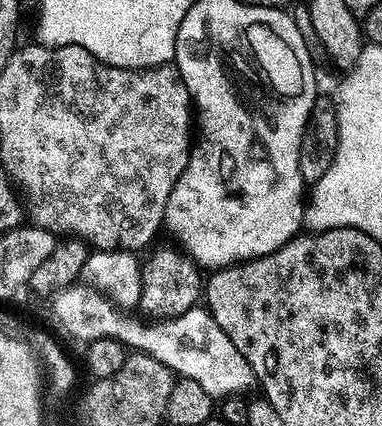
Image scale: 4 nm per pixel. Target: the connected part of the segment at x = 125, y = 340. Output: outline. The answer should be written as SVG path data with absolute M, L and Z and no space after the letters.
M81 283L75 284L69 289L63 289L53 298L52 304L54 304L54 313L58 316L63 331L71 333L76 340L82 341L81 343L114 337L119 343L126 346L127 350L147 353L149 357L160 359L160 363L164 363L164 367L168 367L171 373L178 377L196 379L196 383L200 383L200 387L204 387L204 391L208 391L210 397L215 399L232 397L245 394L247 392L245 389L255 388L256 378L248 359L244 359L244 355L238 350L236 343L232 343L232 339L228 339L228 335L224 335L224 331L220 331L220 323L216 323L214 316L205 307L189 309L184 311L184 315L163 320L161 323L152 323L150 324L152 326L144 325L137 321L134 315L122 312L109 298L97 290Z

